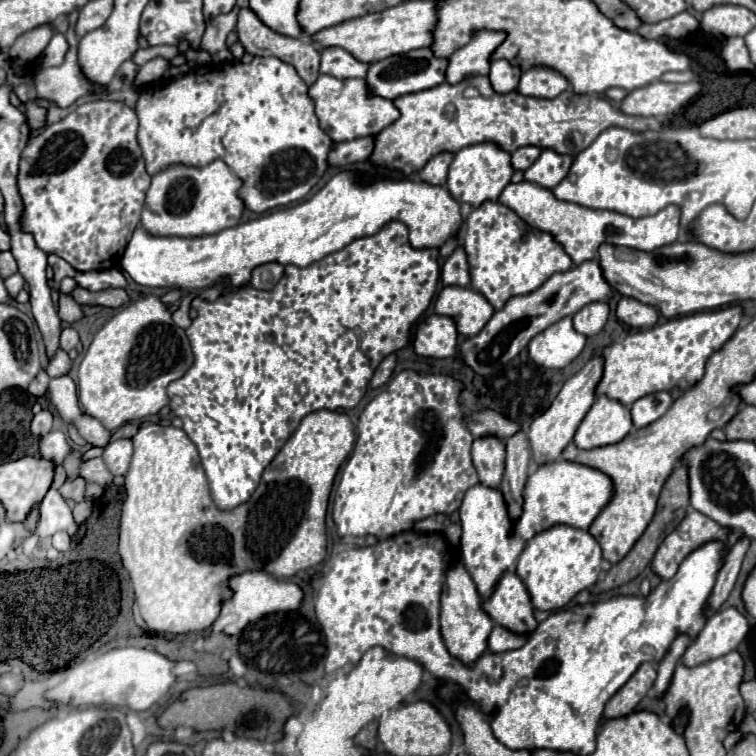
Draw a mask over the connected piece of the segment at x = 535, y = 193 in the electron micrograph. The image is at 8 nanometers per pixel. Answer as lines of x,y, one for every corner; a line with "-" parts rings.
522,180
518,184
508,184
504,188
504,192
500,194
500,202
506,204
508,208
512,208
532,228
552,234
552,238
558,244
562,244
564,252
572,258
572,262
576,266
586,260
596,258
598,246
602,242
652,252
664,244
676,242
678,234
680,234
680,208
674,204
666,206
664,210
660,210
654,216
632,218
632,216
626,216
620,212
612,212
612,210
592,210
592,208
586,208
580,204
556,200
556,196
548,188
526,182
526,180

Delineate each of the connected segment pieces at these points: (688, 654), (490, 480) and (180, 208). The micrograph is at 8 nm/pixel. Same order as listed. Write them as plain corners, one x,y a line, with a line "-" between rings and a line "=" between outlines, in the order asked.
726,608
716,612
700,630
700,634
690,642
682,654
686,666
698,666
702,662
720,658
732,652
748,634
748,618
736,608
=
496,436
476,438
472,444
472,460
480,484
498,488
504,474
504,442
=
222,160
204,168
170,166
152,176
142,210
142,228
154,236
206,236
236,226
244,210
238,198
240,186
240,178

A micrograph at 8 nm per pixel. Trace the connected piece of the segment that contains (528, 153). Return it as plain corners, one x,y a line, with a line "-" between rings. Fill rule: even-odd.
524,146
524,148
518,148
516,152
512,152
512,168
514,170
528,170
536,158
540,156
540,148
536,146

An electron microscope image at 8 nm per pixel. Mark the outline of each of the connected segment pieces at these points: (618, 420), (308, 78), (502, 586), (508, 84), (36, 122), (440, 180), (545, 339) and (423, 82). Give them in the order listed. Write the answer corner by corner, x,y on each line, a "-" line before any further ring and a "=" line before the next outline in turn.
600,396
594,400
592,408
578,426
574,434
574,444
586,450
606,444
616,444
630,430
632,430
630,408
620,404
618,400
=
244,8
240,10
240,16
238,16
238,24
236,24
236,32
238,32
238,38
240,38
240,44
244,46
244,50
252,56
276,56
278,60
290,64
296,68
298,76
308,84
312,86
318,78
318,66
320,66
320,52
316,50
316,46
312,44
310,38
290,38
290,36
282,36
282,34
276,34
272,32
268,26
264,26
258,16
250,10
250,8
=
514,570
504,572
492,596
482,602
482,608
494,622
510,632
530,636
538,628
528,590
=
494,60
490,64
490,84
496,92
500,94
506,94
506,92
512,92
516,90
518,86
518,80
520,80
520,70
510,66
508,60
=
30,102
24,106
26,108
26,114
28,114
28,122
30,122
30,128
40,128
44,124
44,116
46,116
46,110
40,108
36,102
=
442,152
438,156
434,156
420,172
418,176
428,182
428,184
438,184
438,186
444,186
446,182
446,174
448,174
448,166
452,162
452,154
450,152
=
562,318
530,340
528,354
544,368
564,368
582,352
584,342
586,336
572,328
572,318
=
420,48
420,50
412,50
406,54
398,54
398,56
390,56
390,58
384,58
380,62
374,62
366,74
368,96
380,96
380,98
394,100
396,96
434,88
436,84
444,82
446,64
448,64
448,60
432,56
430,48

